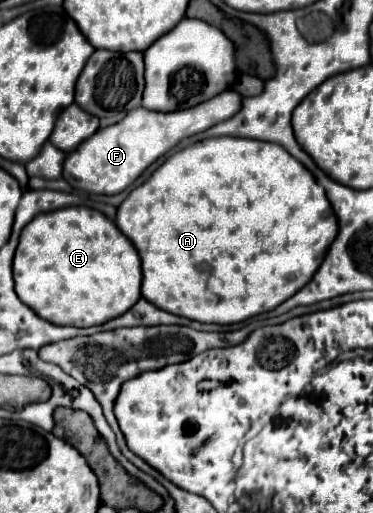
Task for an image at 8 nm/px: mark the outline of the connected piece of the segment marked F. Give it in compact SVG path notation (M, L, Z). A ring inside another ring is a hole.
M228 89L226 93L220 93L218 97L206 101L206 105L196 105L194 109L182 109L178 113L154 113L144 107L132 109L122 121L106 129L98 129L94 137L88 137L78 149L68 153L62 177L74 189L98 195L116 195L130 183L134 183L148 165L176 147L184 137L206 131L216 123L222 123L236 115L240 109L240 99L242 97L236 91Z

